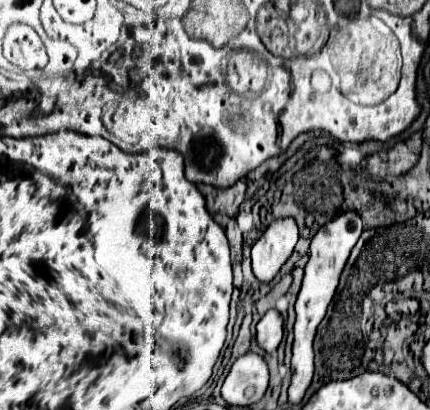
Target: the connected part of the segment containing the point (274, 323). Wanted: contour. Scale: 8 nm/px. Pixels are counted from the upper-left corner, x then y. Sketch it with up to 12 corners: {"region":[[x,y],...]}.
{"region":[[270,309],[256,325],[256,341],[274,353],[284,337],[282,317]]}

